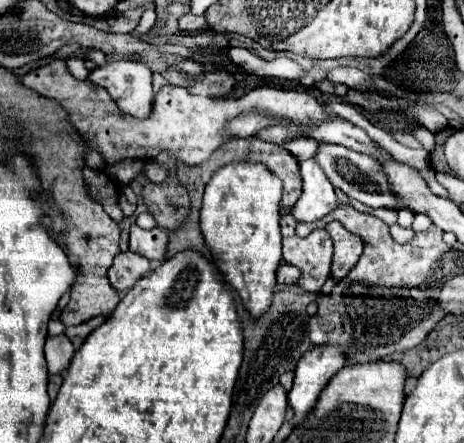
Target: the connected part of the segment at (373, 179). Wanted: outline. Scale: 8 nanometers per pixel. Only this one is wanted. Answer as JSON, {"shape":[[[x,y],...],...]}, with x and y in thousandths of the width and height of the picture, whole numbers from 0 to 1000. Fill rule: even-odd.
{"shape":[[[694,327],[677,354],[685,359],[690,377],[698,377],[698,391],[707,395],[711,413],[724,427],[737,427],[750,445],[784,458],[797,472],[815,472],[815,467],[832,467],[832,472],[849,472],[849,476],[871,472],[871,463],[853,445],[828,381],[823,381],[823,368],[815,359],[802,359],[797,350],[784,350],[784,345],[767,345],[737,327]]]}

